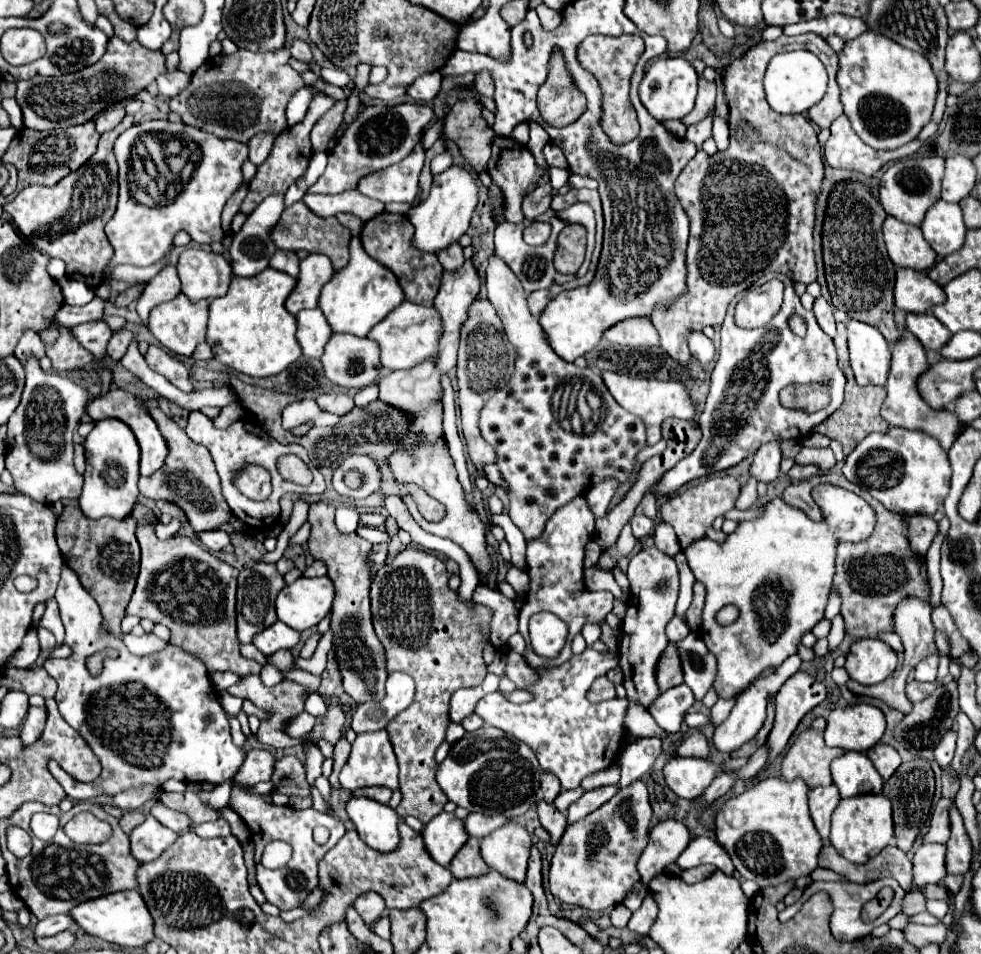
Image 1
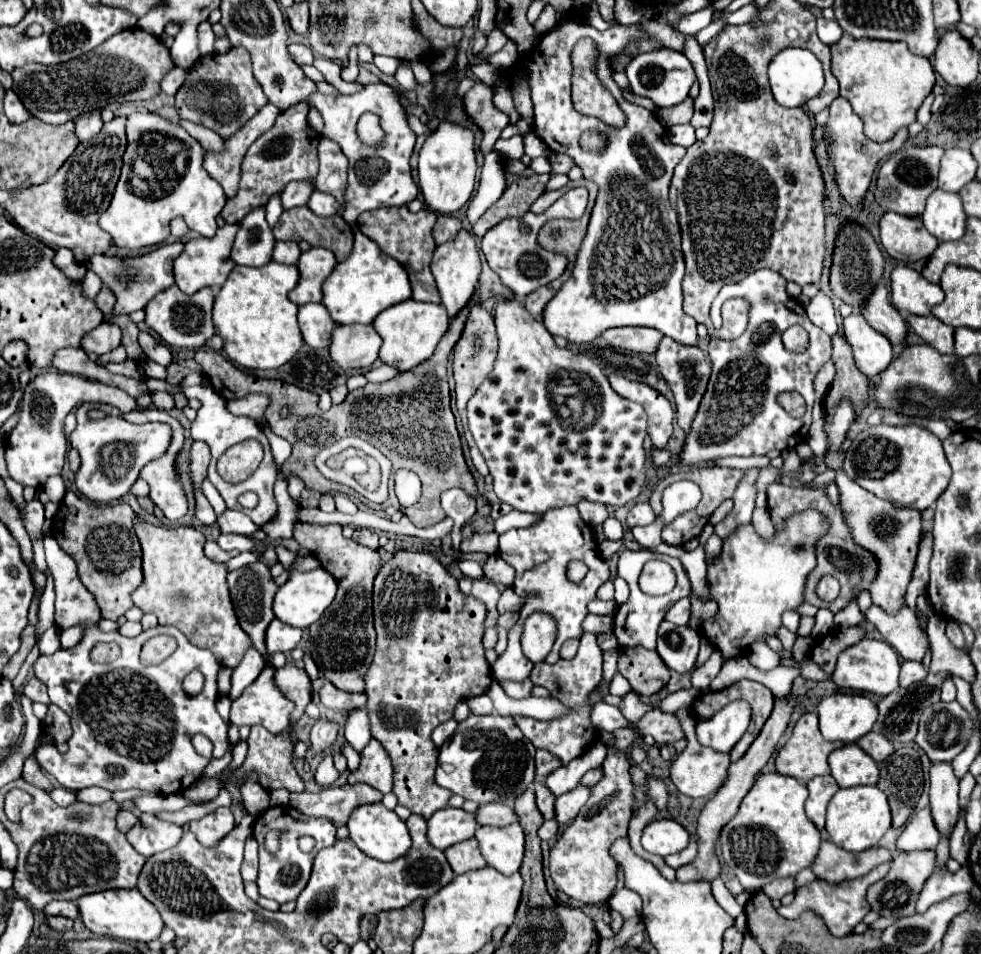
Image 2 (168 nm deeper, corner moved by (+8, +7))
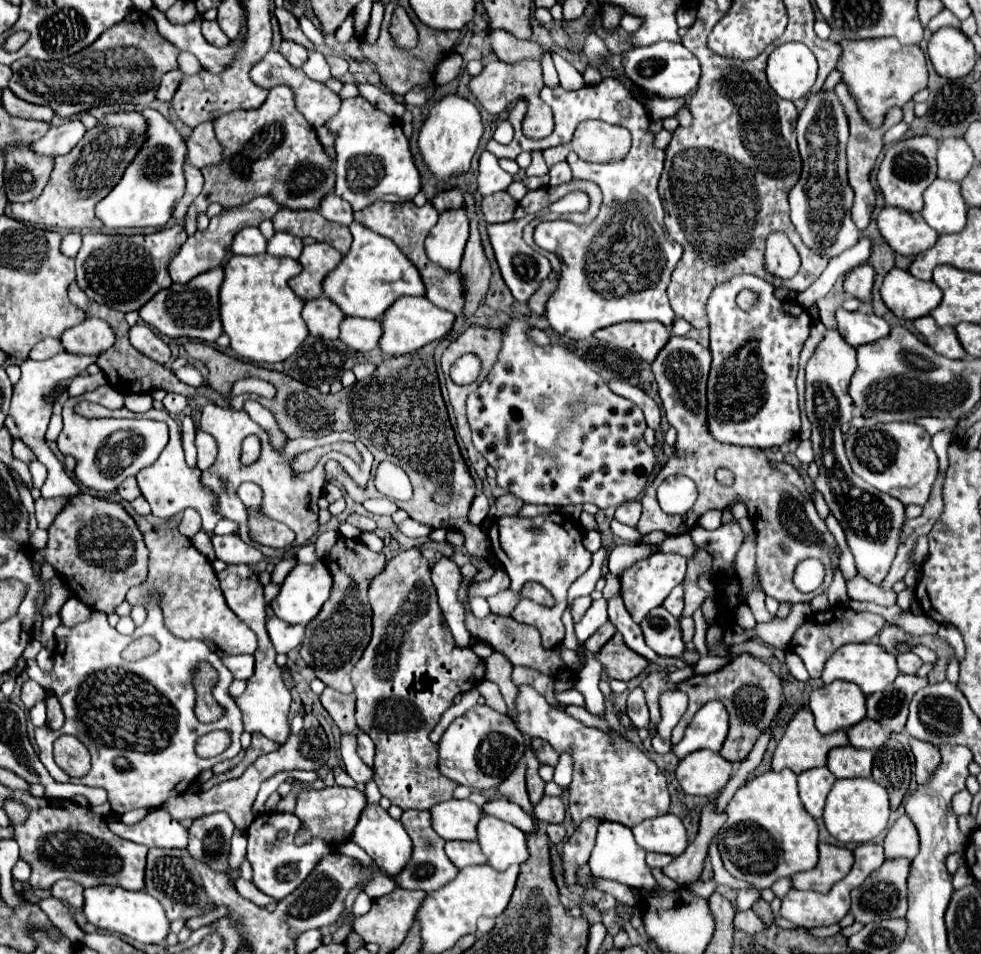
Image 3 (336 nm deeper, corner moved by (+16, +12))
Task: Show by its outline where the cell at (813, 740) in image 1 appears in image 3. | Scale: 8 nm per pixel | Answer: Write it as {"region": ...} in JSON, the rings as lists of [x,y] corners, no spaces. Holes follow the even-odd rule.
{"region":[[[800,709],[800,711],[792,717],[792,721],[788,723],[784,737],[778,741],[778,747],[776,747],[774,757],[772,757],[772,769],[774,769],[774,771],[790,769],[790,771],[794,771],[796,775],[800,775],[802,771],[808,771],[808,769],[814,769],[814,767],[824,767],[824,765],[826,765],[826,753],[828,753],[832,747],[842,747],[842,745],[848,745],[846,731],[836,731],[836,733],[830,733],[830,735],[822,735],[822,733],[818,733],[818,729],[814,727],[812,711],[810,711],[810,709]]]}

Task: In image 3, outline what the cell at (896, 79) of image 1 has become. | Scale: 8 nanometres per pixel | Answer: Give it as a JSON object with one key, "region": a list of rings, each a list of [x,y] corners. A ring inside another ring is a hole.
{"region":[[[868,39],[868,41],[840,41],[842,55],[836,69],[842,73],[842,83],[848,85],[862,117],[872,127],[880,127],[888,109],[904,107],[920,89],[926,87],[928,69],[926,57],[918,45],[904,47],[896,39]]]}

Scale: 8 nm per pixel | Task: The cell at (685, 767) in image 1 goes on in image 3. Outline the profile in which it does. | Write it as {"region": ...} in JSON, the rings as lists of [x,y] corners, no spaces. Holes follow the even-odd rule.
{"region":[[[700,749],[680,759],[674,775],[688,795],[718,795],[734,773],[734,765],[710,749]]]}

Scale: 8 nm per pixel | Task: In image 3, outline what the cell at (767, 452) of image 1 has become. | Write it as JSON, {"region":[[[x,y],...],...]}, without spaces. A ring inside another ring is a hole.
{"region":[[[736,519],[730,523],[722,523],[714,531],[708,531],[704,527],[694,527],[690,531],[690,535],[696,545],[706,549],[714,557],[712,573],[716,573],[716,575],[726,571],[734,563],[736,553],[744,541],[744,531]]]}

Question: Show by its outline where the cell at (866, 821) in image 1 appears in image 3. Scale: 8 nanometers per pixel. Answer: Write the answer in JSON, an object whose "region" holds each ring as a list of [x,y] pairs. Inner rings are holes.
{"region":[[[844,779],[836,781],[826,797],[824,807],[824,825],[832,837],[840,843],[868,843],[872,841],[882,829],[886,829],[890,817],[888,807],[888,793],[884,787],[876,785],[872,779]]]}

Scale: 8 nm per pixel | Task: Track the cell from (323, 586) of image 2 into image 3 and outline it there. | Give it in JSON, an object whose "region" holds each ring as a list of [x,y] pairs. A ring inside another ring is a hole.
{"region":[[[318,561],[314,565],[302,565],[300,563],[284,579],[278,597],[272,601],[272,611],[274,611],[274,615],[278,619],[282,619],[282,621],[286,621],[290,625],[296,625],[296,623],[298,625],[306,625],[322,609],[324,601],[330,595],[330,587],[332,587],[332,575],[330,575],[330,571],[328,571],[324,561]]]}

